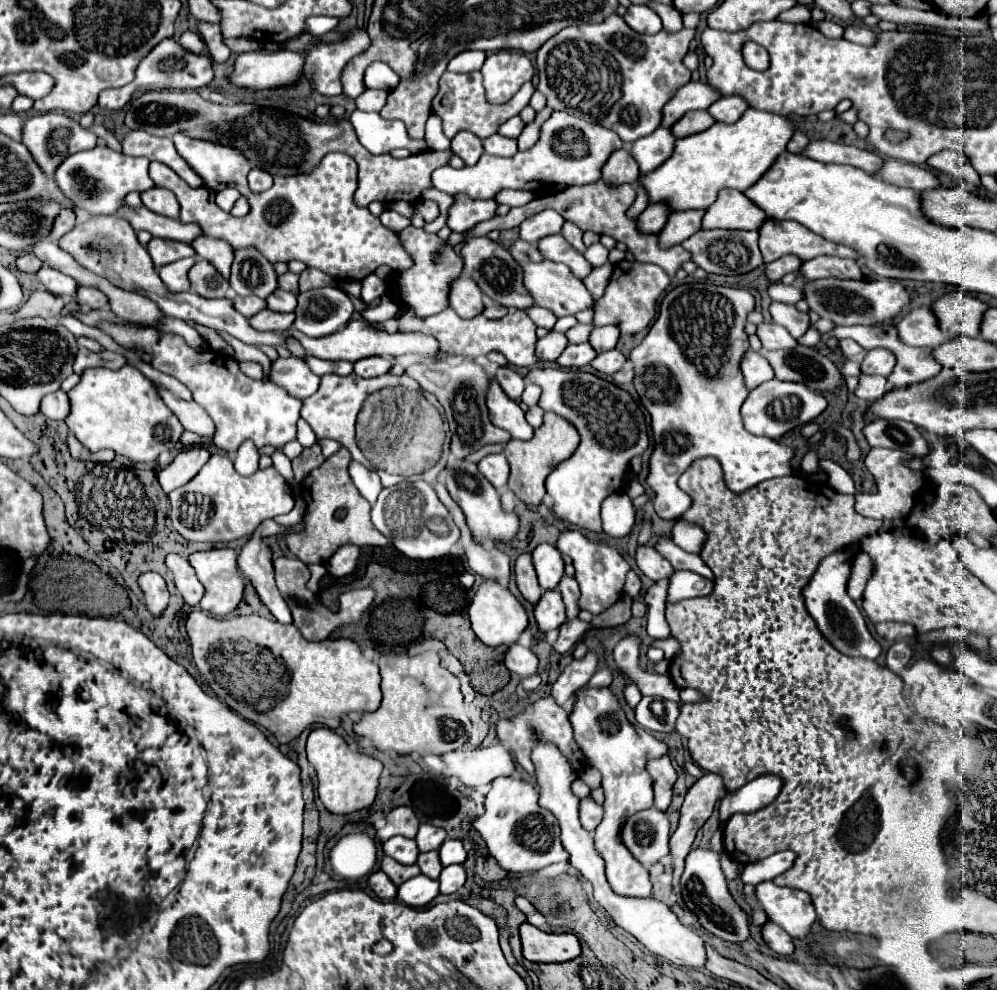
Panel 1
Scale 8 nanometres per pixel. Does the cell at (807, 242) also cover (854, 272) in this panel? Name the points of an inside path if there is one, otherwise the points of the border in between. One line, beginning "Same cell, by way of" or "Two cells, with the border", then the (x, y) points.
Two cells, with the border (803, 261), (811, 260), (811, 258), (816, 258), (817, 256), (822, 255), (840, 256), (841, 258), (854, 258), (859, 260)

